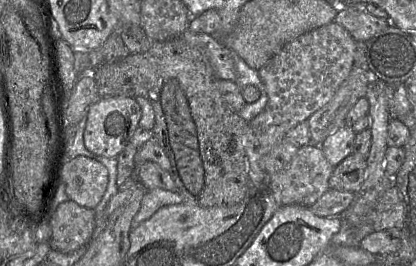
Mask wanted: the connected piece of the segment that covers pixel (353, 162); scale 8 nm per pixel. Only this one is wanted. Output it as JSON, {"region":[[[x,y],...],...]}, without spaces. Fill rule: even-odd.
{"region":[[[352,152],[338,165],[334,166],[329,179],[329,187],[333,190],[357,192],[367,175],[366,157]]]}

